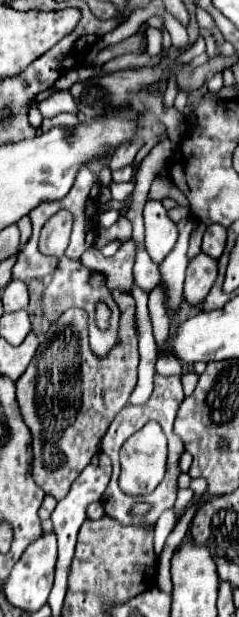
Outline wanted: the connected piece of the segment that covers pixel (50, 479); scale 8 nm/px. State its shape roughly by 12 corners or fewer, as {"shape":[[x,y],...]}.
{"shape":[[132,294],[96,358],[86,310],[54,320],[16,382],[50,496],[98,452],[136,386]]}

